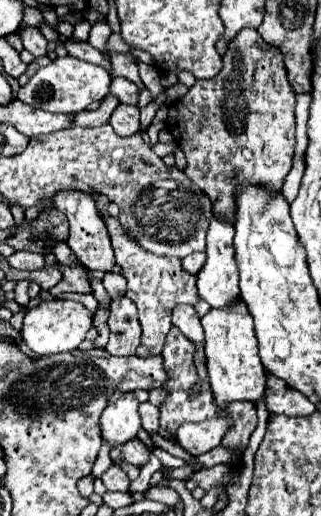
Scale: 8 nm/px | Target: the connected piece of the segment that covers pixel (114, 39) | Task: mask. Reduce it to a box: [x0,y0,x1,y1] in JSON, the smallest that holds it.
[106,33,134,53]

